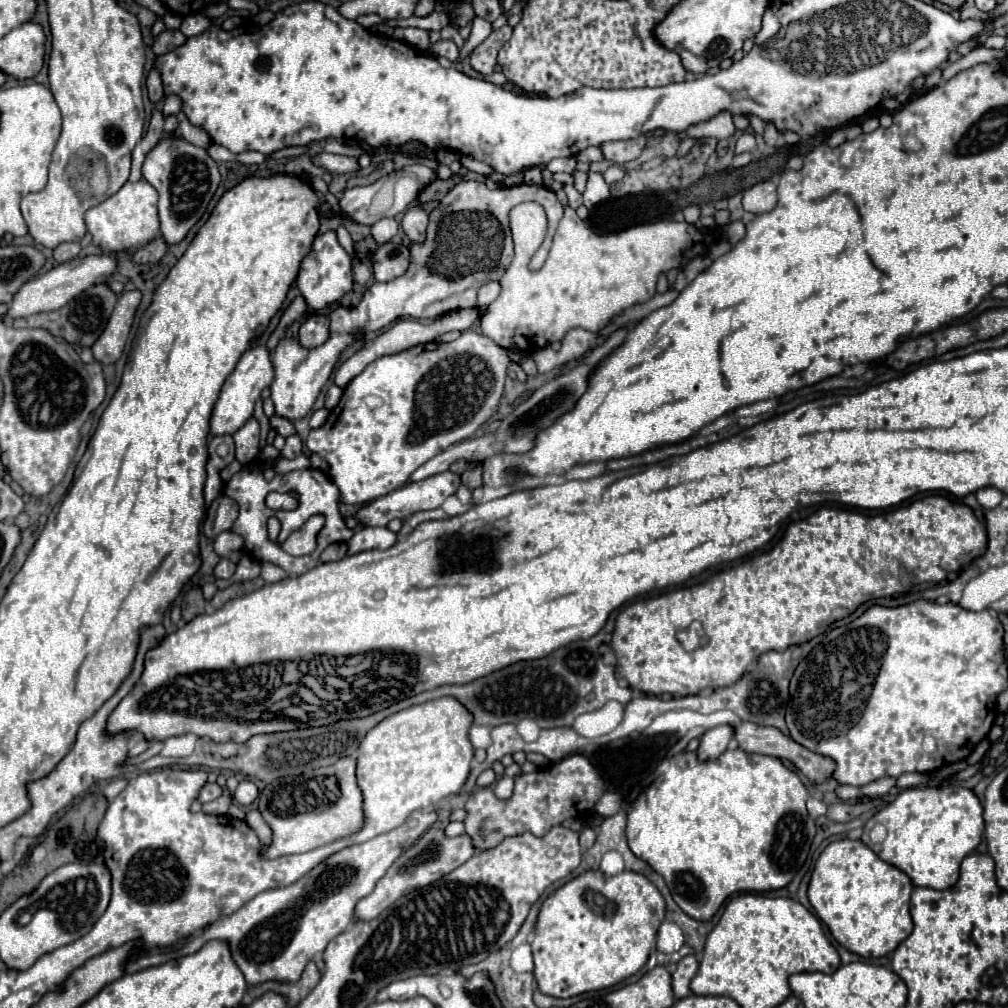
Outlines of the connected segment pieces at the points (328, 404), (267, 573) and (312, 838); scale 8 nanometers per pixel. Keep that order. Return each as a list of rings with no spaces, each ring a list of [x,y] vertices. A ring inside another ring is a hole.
[[[330,386],[330,388],[328,388],[328,392],[326,392],[324,408],[326,408],[326,410],[332,410],[332,408],[338,404],[340,396],[342,396],[342,388],[338,388],[338,386]]]
[[[262,562],[262,578],[268,582],[268,584],[274,584],[274,582],[280,582],[284,580],[288,574],[284,574],[284,570],[280,570],[280,566],[274,566],[274,564],[268,564],[268,562]]]
[[[340,758],[340,762],[310,770],[294,778],[278,778],[264,786],[258,798],[258,810],[272,830],[272,842],[260,852],[262,858],[278,858],[302,854],[328,842],[356,834],[364,824],[362,792],[356,784],[356,760]]]

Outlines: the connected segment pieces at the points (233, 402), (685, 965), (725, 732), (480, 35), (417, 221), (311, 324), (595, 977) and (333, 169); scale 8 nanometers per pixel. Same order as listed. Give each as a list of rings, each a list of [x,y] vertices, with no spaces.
[[[256,346],[250,348],[248,352],[242,354],[236,370],[228,376],[228,380],[222,386],[220,398],[214,406],[212,420],[210,420],[210,434],[234,434],[238,428],[246,424],[246,420],[252,418],[254,414],[254,402],[260,398],[262,390],[272,384],[274,378],[274,366],[270,360],[270,350],[266,346]]]
[[[684,956],[672,974],[672,988],[676,998],[686,998],[690,994],[690,980],[698,970],[698,960],[694,956]]]
[[[716,726],[716,728],[706,730],[706,732],[700,736],[700,746],[698,746],[698,750],[696,750],[700,762],[716,760],[716,758],[728,748],[732,736],[734,736],[732,726]]]
[[[476,16],[474,22],[472,22],[472,34],[468,36],[468,40],[466,40],[466,44],[464,44],[464,48],[462,48],[462,56],[460,56],[460,58],[468,56],[468,54],[470,54],[480,42],[484,42],[490,34],[492,34],[492,22],[488,22],[488,20]]]
[[[412,206],[404,212],[402,228],[412,242],[422,242],[426,238],[426,226],[428,226],[428,214],[422,206]]]
[[[312,314],[298,332],[298,340],[306,348],[316,348],[324,344],[328,338],[328,316],[324,314]]]
[[[588,870],[576,876],[568,884],[560,886],[552,896],[548,896],[540,908],[534,928],[536,936],[532,940],[538,990],[548,996],[570,998],[592,990],[610,988],[630,978],[648,962],[648,954],[655,948],[656,930],[662,924],[664,914],[666,904],[662,894],[646,876],[638,872],[624,870],[622,874],[606,876],[598,870]]]
[[[320,152],[316,156],[312,156],[312,162],[324,170],[328,170],[330,174],[346,174],[346,172],[354,172],[358,170],[358,160],[350,158],[350,156],[338,156],[338,154],[326,154]]]

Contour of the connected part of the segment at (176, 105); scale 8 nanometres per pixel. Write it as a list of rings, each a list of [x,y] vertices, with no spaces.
[[[170,95],[166,97],[163,108],[162,114],[164,118],[167,118],[170,115],[177,115],[178,112],[181,111],[181,100],[176,95]]]

